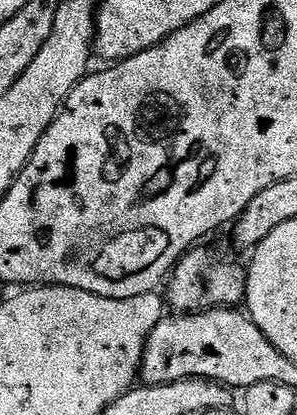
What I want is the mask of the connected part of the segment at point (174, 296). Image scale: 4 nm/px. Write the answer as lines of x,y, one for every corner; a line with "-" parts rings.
199,245
187,252
178,263
175,264
169,282
165,287
165,299
168,304
175,306
174,310
179,313
194,313
197,311
211,311
214,307
235,307
242,304
247,297
247,268
241,262
234,263
223,255

